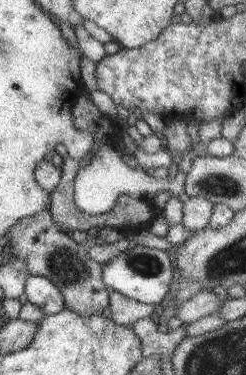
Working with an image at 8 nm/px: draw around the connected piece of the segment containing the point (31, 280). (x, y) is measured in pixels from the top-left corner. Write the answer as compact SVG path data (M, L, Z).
M28 275L22 286L26 301L36 305L43 314L52 315L64 309L60 291L40 275Z

